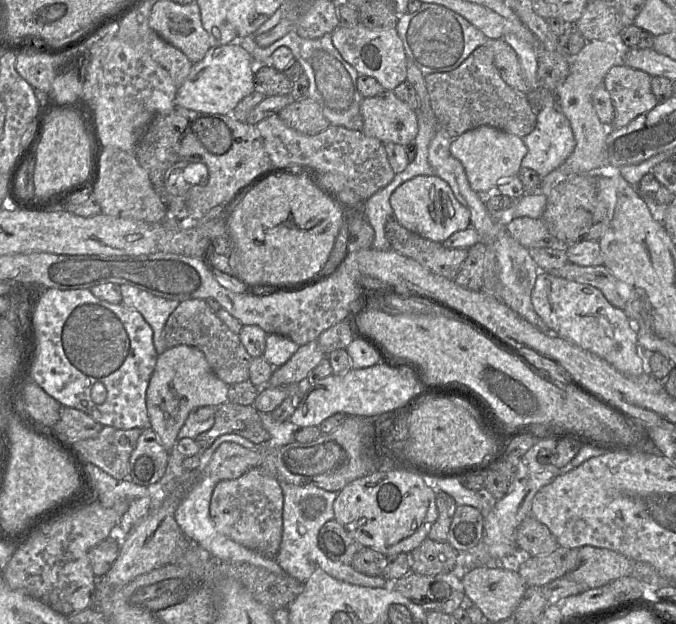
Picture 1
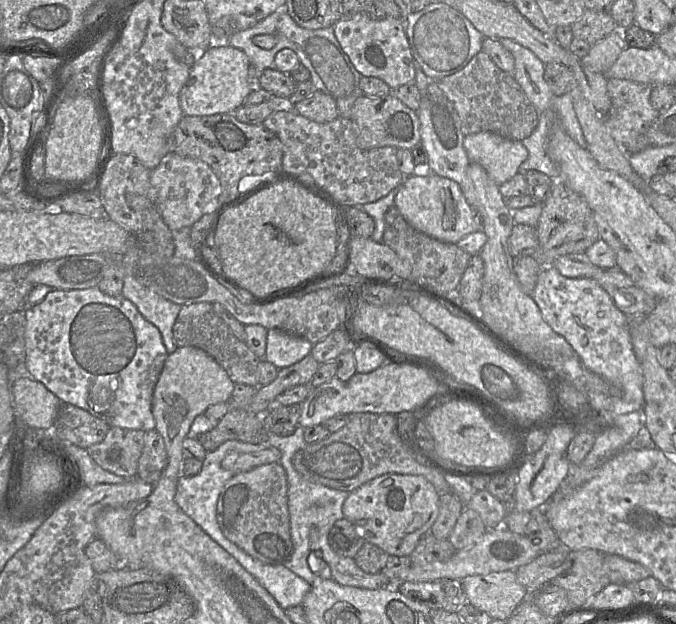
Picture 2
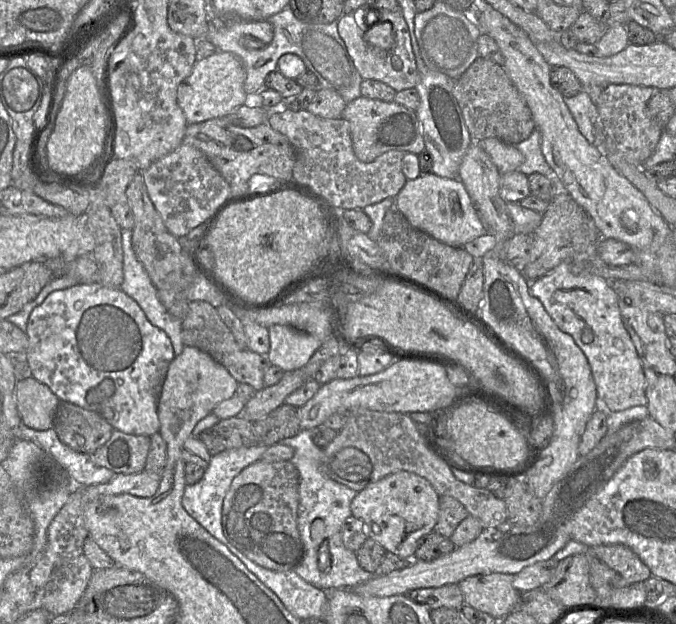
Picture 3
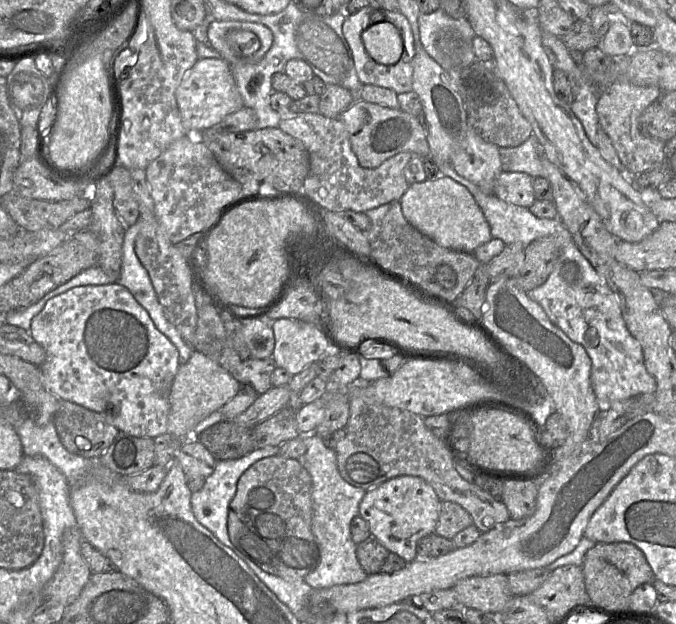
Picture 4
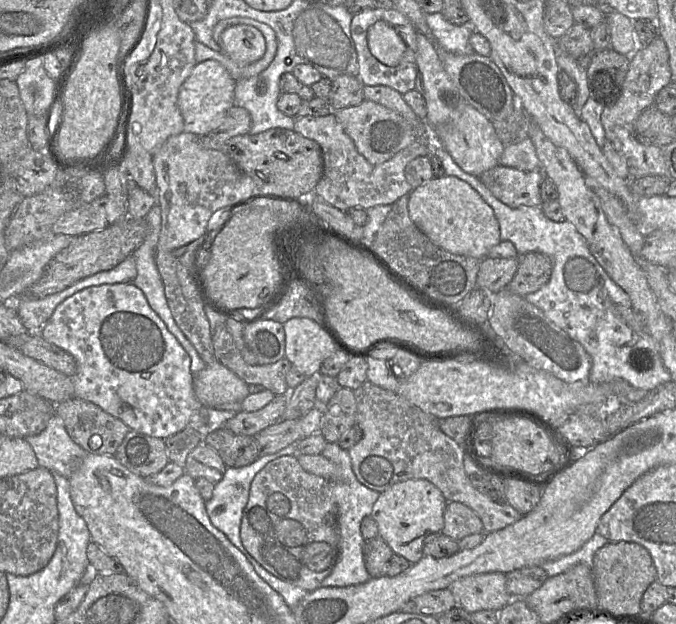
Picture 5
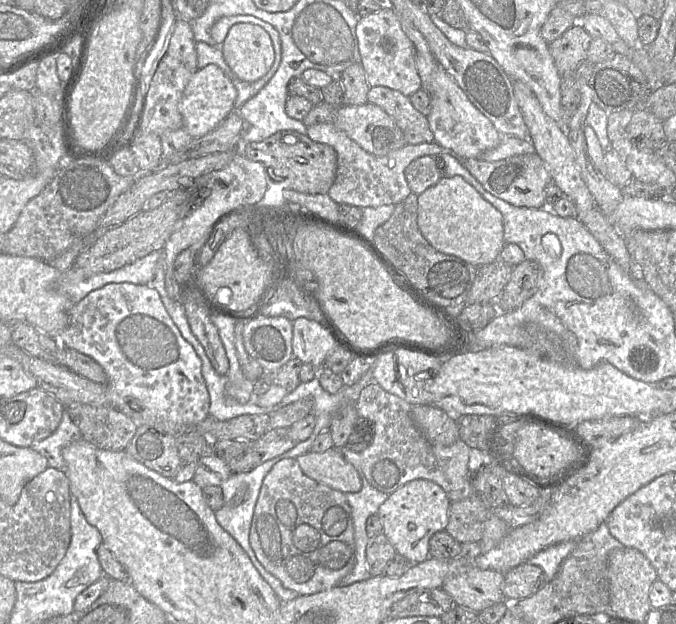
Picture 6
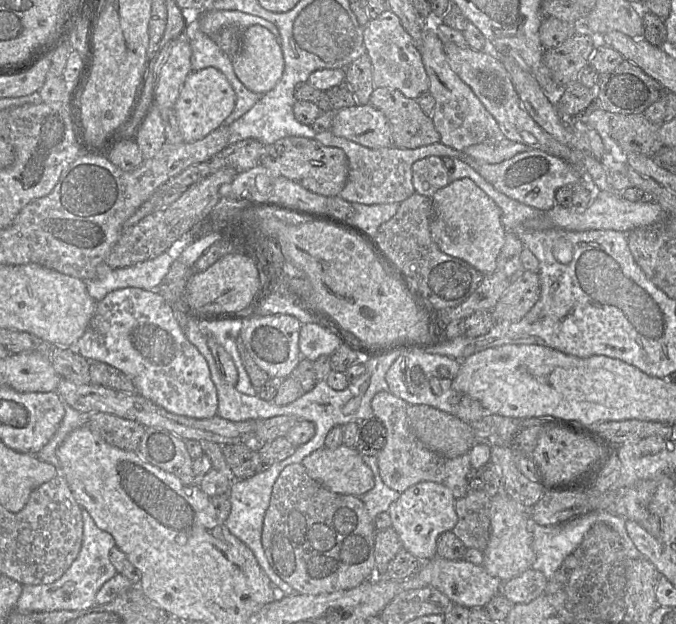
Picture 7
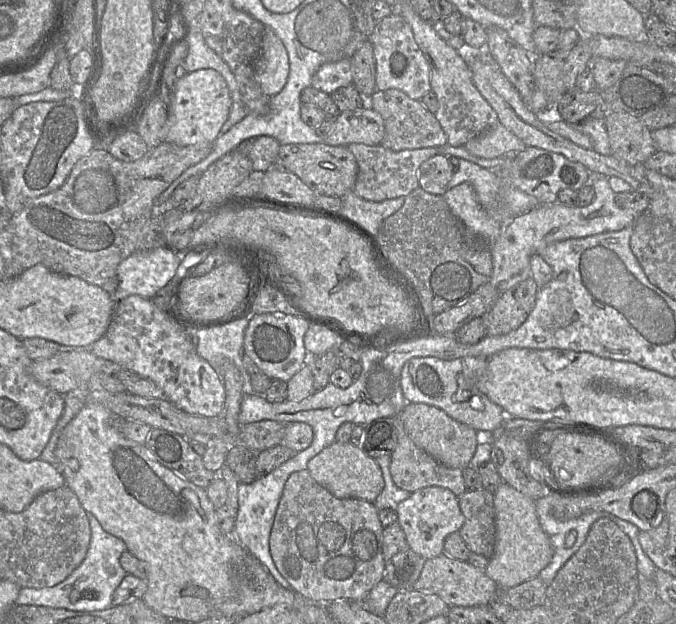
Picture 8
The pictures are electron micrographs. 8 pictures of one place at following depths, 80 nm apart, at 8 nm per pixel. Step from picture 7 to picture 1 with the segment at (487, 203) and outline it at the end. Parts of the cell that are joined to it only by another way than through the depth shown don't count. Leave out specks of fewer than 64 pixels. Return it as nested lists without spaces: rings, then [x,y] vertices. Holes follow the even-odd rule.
[[[436,175],[416,176],[399,185],[390,196],[394,218],[419,236],[442,243],[453,233],[470,227],[469,211],[455,198],[449,185]]]

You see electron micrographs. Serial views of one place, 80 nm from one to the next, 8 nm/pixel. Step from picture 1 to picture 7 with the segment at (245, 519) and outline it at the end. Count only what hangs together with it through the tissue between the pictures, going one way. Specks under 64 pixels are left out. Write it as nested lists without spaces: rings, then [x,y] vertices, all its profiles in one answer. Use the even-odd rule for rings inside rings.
[[[298,463],[286,466],[273,485],[270,503],[263,520],[261,542],[271,568],[283,581],[300,593],[300,595],[318,595],[352,589],[375,576],[374,546],[376,533],[377,530],[374,526],[374,519],[371,519],[364,503],[358,496],[337,494],[328,490],[326,487],[310,478],[306,469],[302,464]]]

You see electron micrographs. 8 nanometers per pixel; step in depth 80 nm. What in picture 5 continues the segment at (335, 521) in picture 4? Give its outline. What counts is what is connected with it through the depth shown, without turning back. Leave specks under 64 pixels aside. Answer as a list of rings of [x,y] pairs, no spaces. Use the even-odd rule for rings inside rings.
[[[326,443],[321,455],[341,469],[341,480],[327,480],[331,488],[331,497],[336,505],[338,526],[337,558],[331,573],[321,582],[321,587],[351,586],[370,579],[363,556],[364,538],[360,531],[363,518],[370,516],[373,505],[380,493],[362,485],[355,477],[348,450],[336,443]]]

